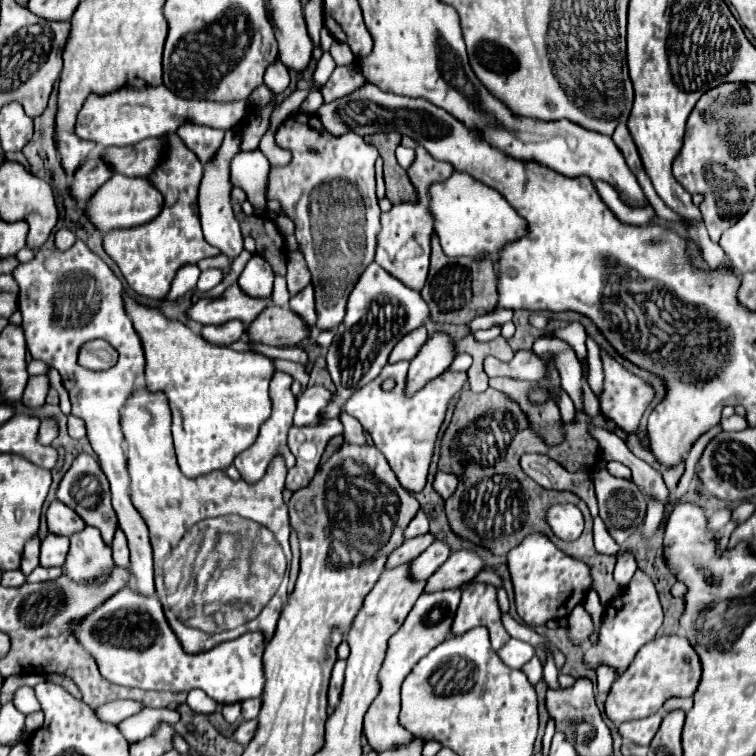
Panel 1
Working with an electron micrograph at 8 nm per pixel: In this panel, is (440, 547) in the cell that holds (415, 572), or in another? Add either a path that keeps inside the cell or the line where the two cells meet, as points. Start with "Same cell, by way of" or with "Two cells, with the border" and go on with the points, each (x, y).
Same cell, by way of (431, 552)

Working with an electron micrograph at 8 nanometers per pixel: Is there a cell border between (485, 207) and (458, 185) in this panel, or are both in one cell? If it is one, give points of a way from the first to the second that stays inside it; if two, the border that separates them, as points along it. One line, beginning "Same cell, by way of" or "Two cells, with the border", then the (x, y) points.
Same cell, by way of (470, 201)

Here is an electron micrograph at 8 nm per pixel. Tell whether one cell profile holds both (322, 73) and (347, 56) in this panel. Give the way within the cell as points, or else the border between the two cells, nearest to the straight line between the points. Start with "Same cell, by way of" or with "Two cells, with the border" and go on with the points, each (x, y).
Two cells, with the border (328, 50), (330, 51), (330, 54), (332, 55), (332, 58), (334, 59), (334, 62), (337, 65)

